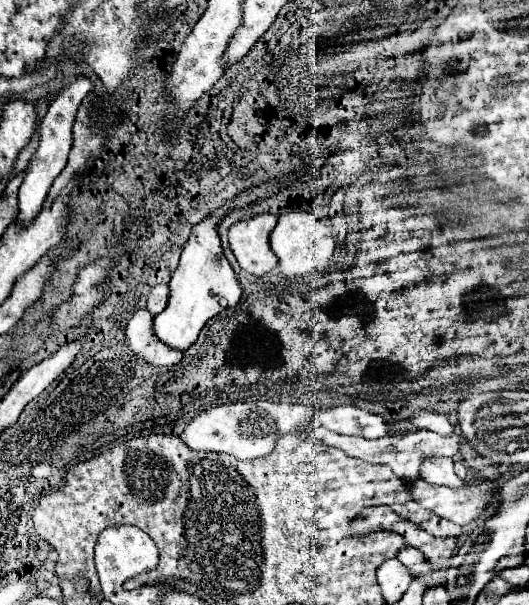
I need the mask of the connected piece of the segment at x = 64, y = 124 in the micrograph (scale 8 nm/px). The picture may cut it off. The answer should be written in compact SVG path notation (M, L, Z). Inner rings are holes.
M78 76L68 88L62 90L60 96L54 98L54 102L50 104L48 112L46 112L46 118L42 122L42 138L40 138L40 146L38 146L38 152L32 156L30 164L26 166L26 172L24 172L24 182L20 186L20 194L18 194L18 200L20 200L20 218L18 218L18 226L24 228L26 224L30 224L34 220L34 216L42 210L42 202L48 194L48 188L52 186L54 178L64 170L66 166L66 160L68 160L68 154L70 154L70 148L72 148L72 124L74 124L74 118L76 118L76 112L78 112L78 106L82 104L82 100L88 96L88 92L92 90L92 82L90 78L86 76Z

